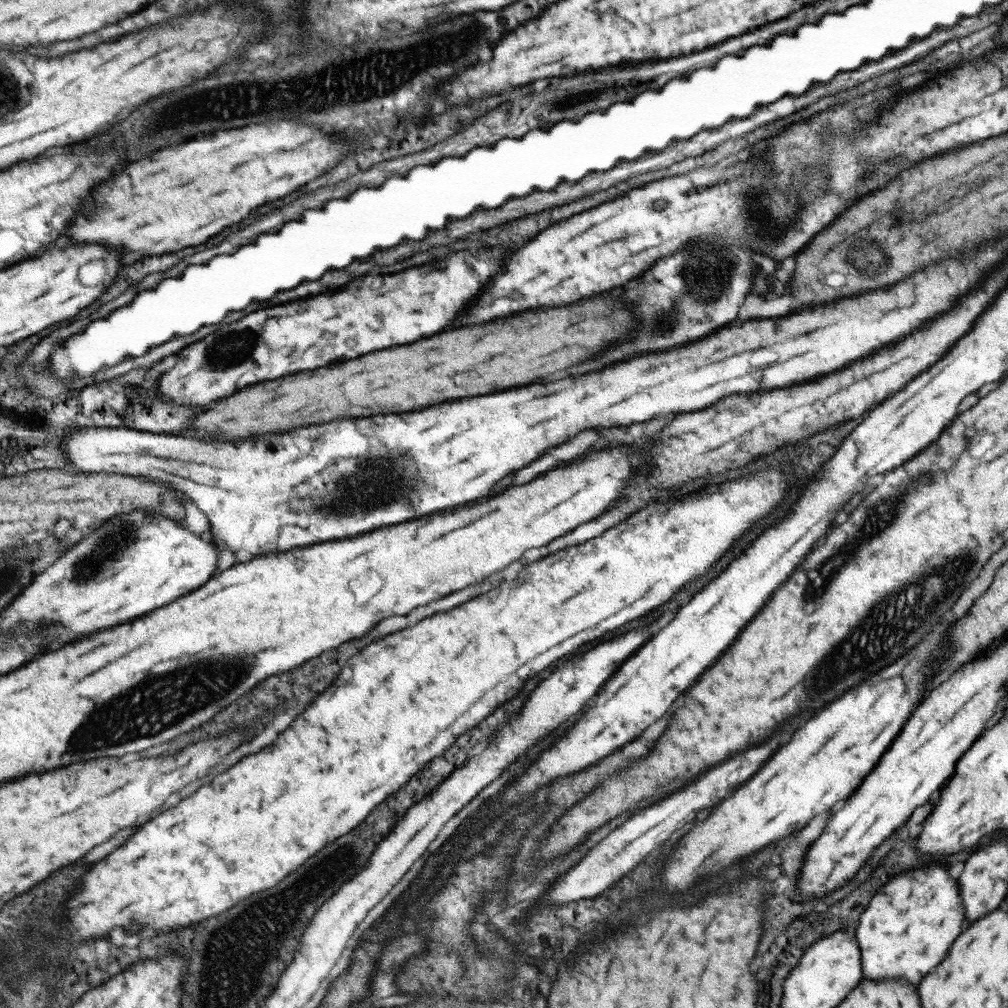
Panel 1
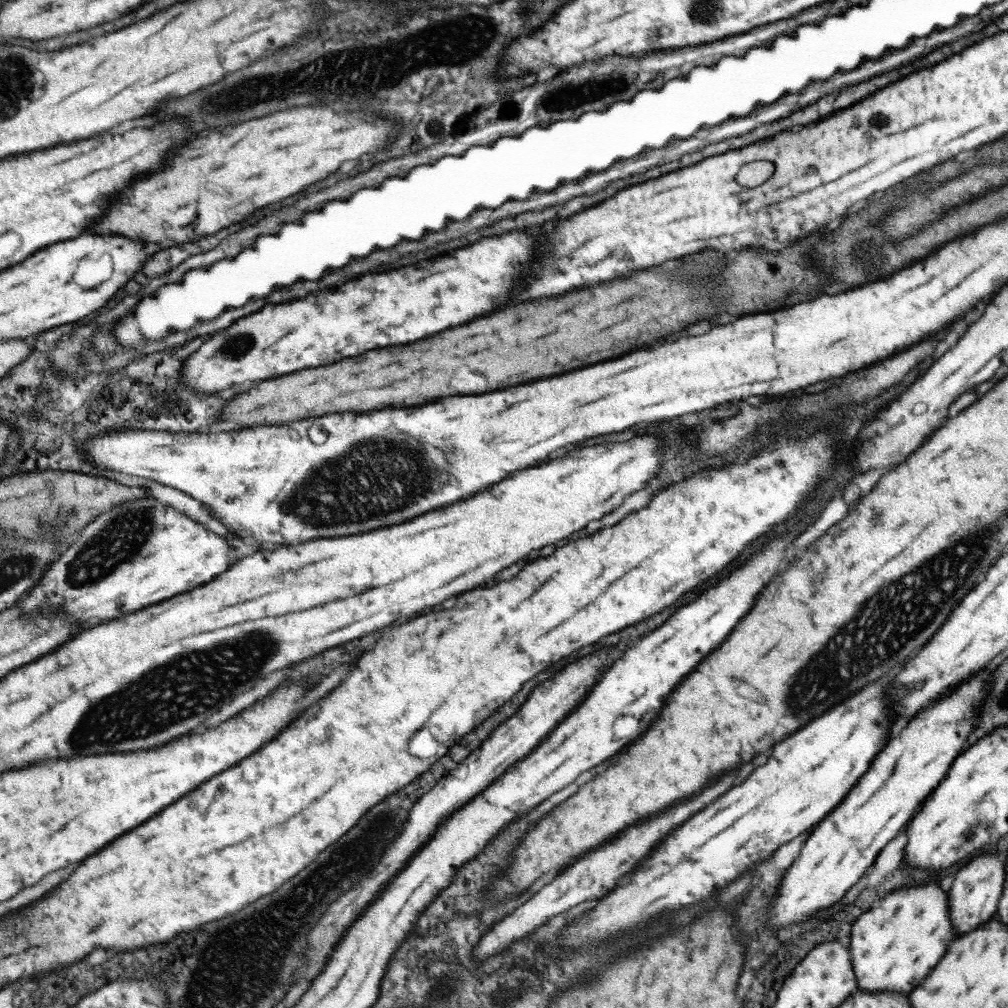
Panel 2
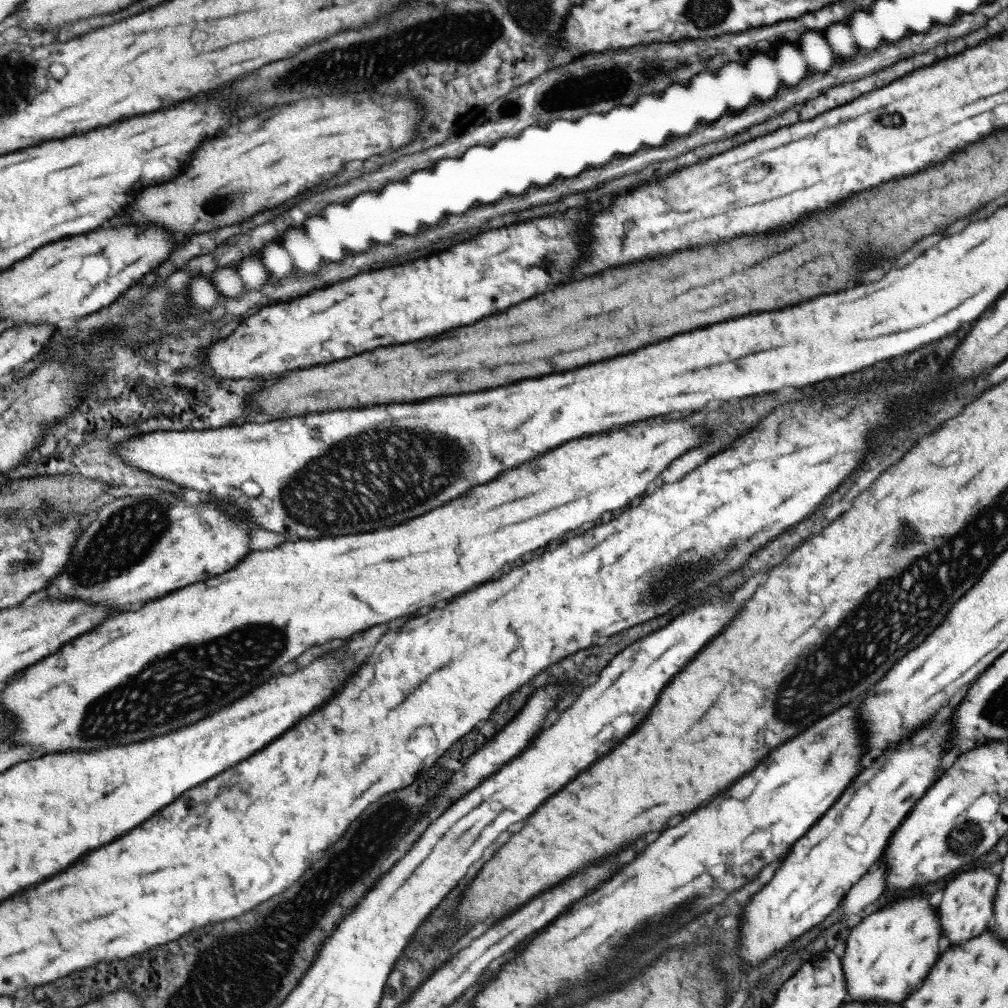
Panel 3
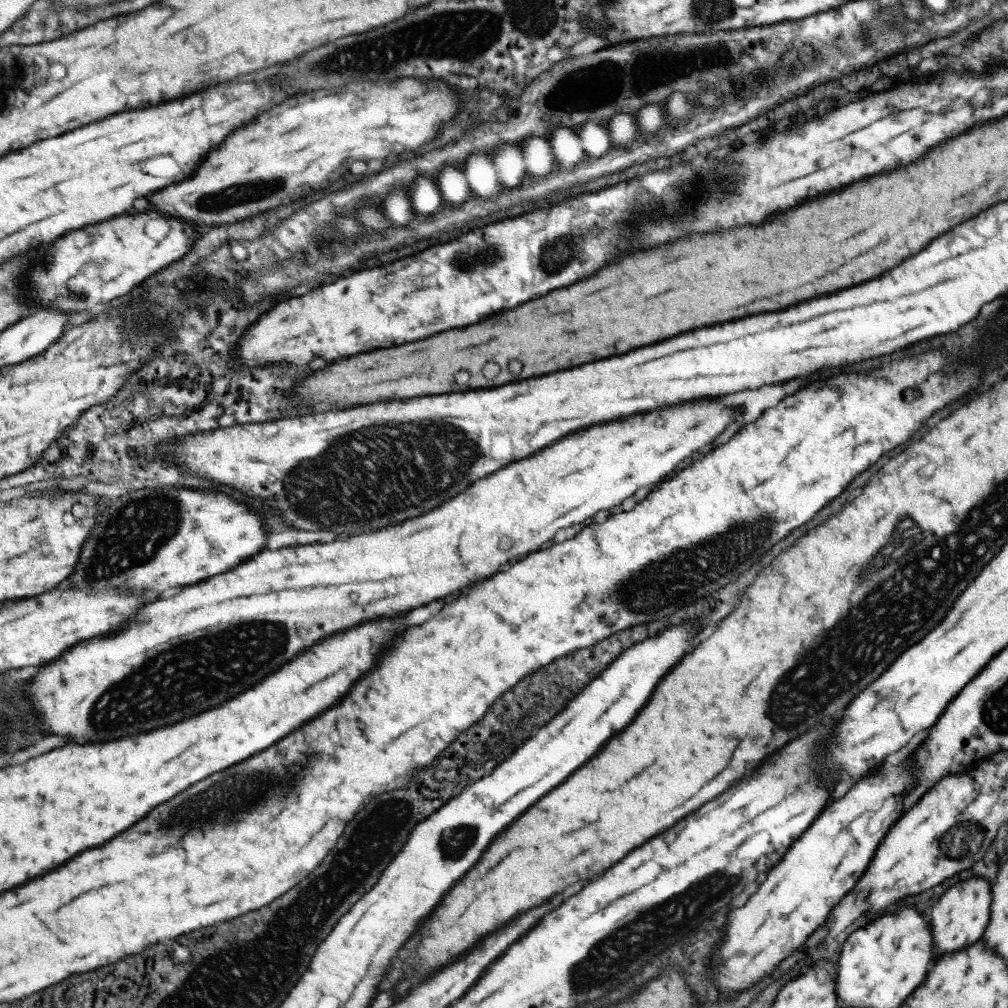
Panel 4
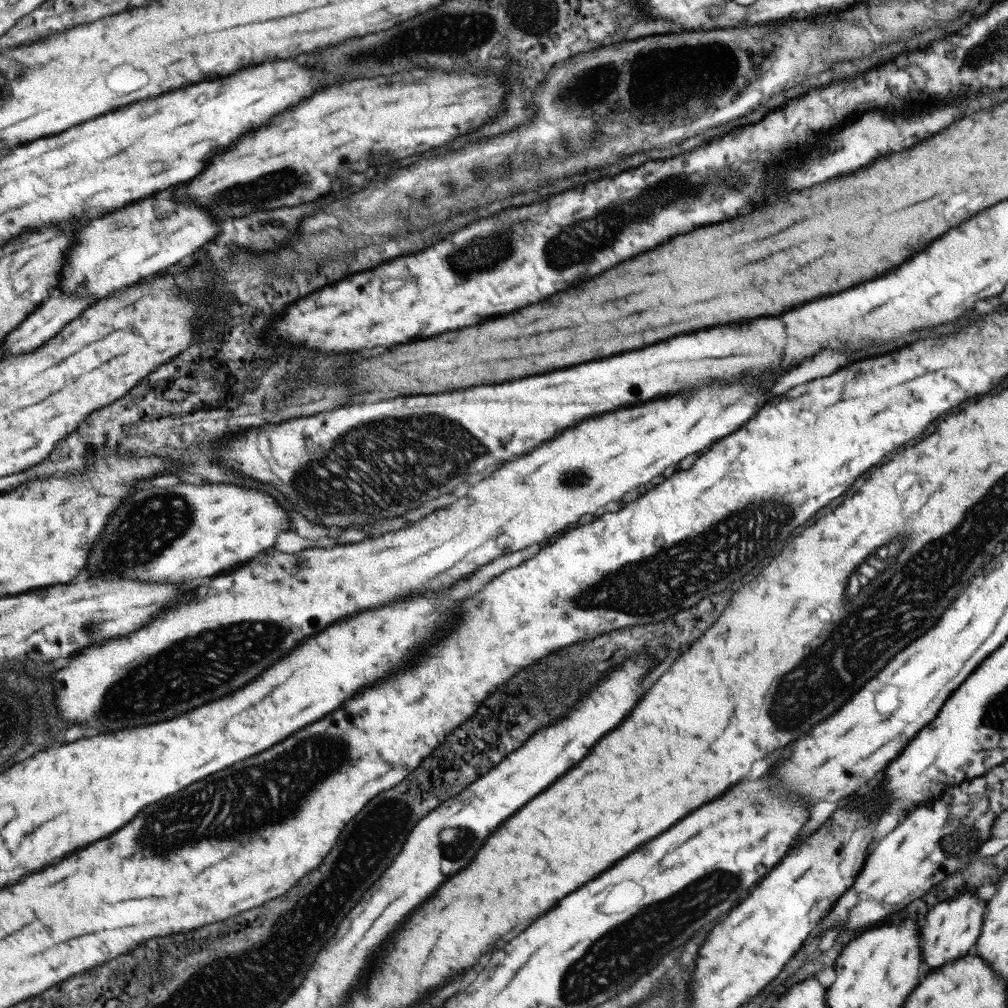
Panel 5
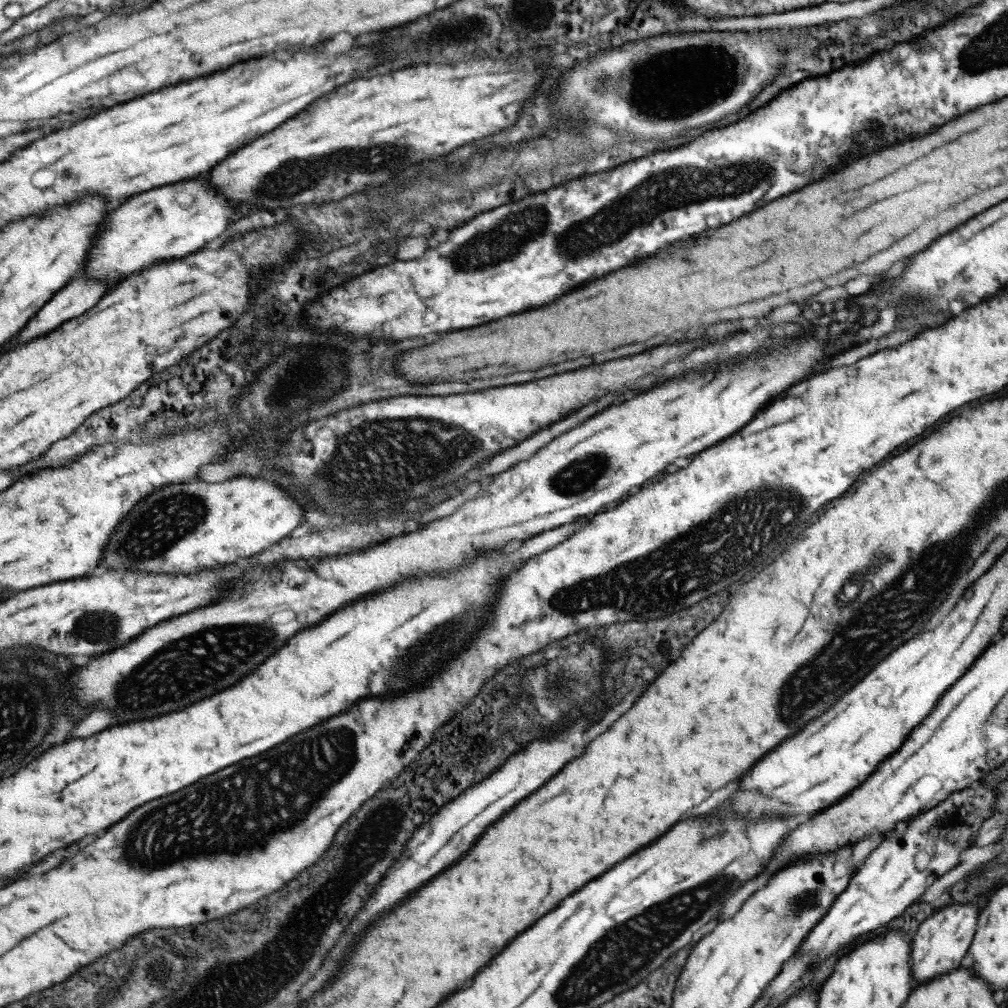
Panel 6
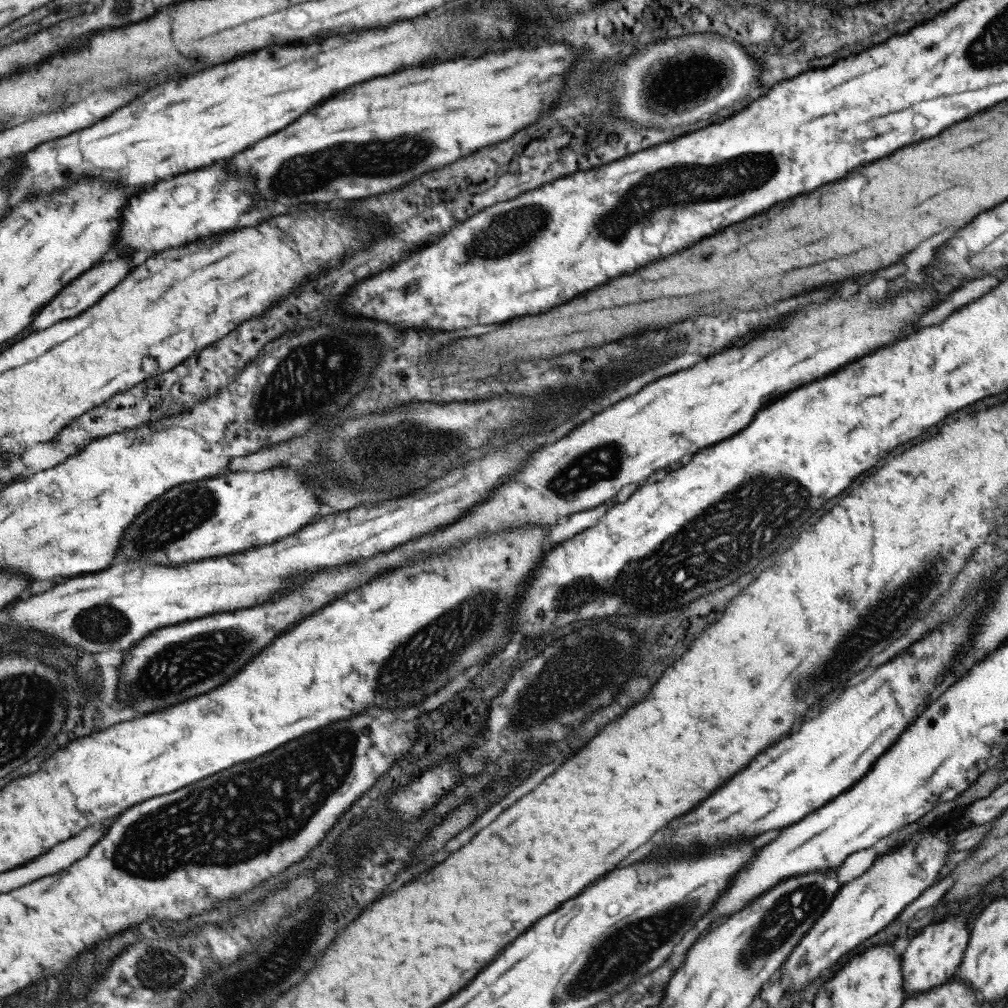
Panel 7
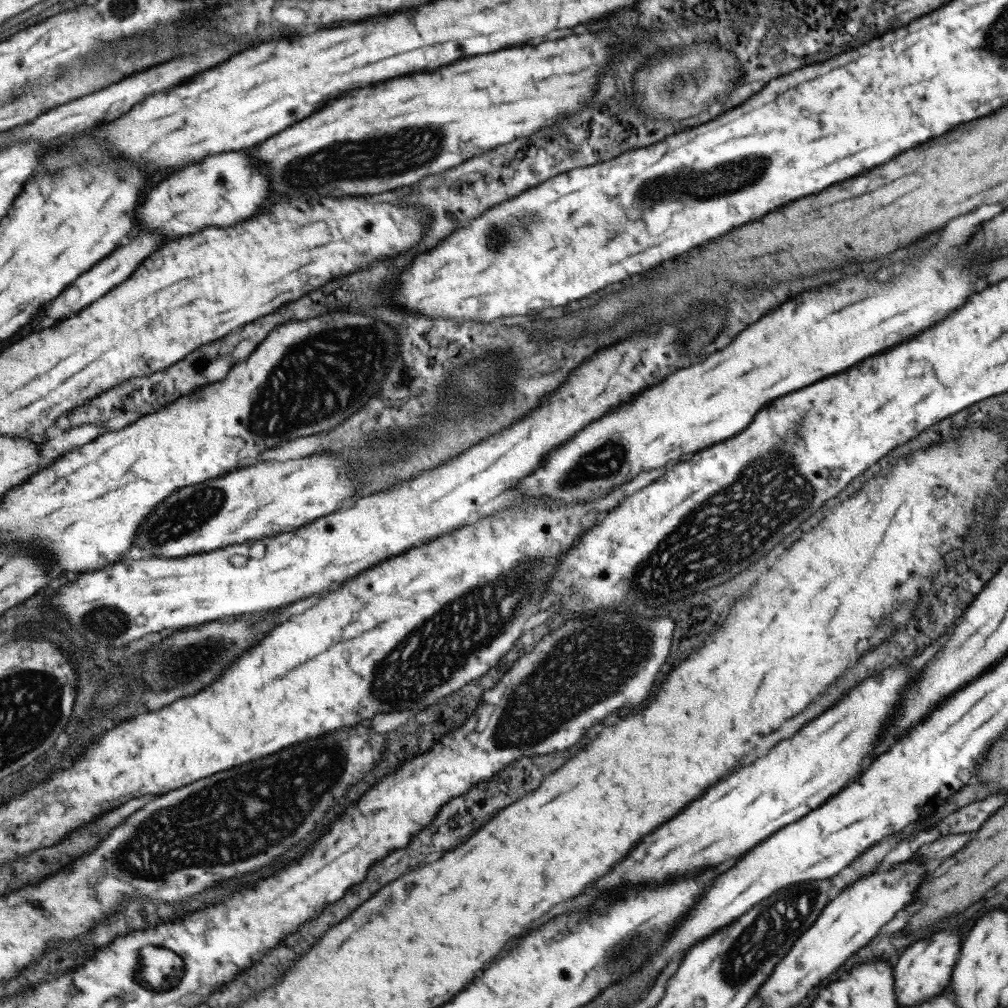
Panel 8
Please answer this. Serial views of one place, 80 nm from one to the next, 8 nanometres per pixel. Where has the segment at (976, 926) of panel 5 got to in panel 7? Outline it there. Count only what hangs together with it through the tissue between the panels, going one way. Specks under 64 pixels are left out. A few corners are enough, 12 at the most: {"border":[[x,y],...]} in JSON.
{"border":[[965,918],[925,926],[905,948],[905,992],[955,976]]}

